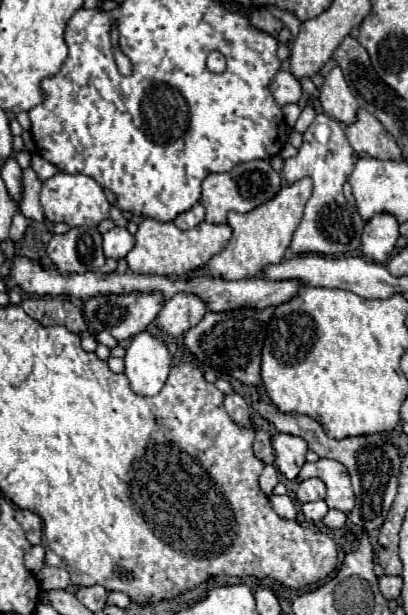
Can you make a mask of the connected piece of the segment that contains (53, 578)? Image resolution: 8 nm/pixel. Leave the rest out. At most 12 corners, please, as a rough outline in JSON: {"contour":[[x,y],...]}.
{"contour":[[60,567],[36,575],[44,591],[70,589],[70,575]]}

